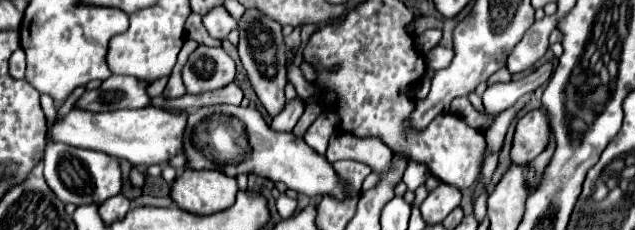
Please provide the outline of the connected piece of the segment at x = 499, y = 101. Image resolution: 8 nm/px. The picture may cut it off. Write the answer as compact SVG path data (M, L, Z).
M543 64L539 66L533 74L521 78L521 80L513 80L513 82L495 82L491 86L487 86L487 90L483 92L483 106L489 114L501 114L503 110L507 110L509 106L513 106L523 94L537 90L541 84L545 84L551 78L551 64Z

